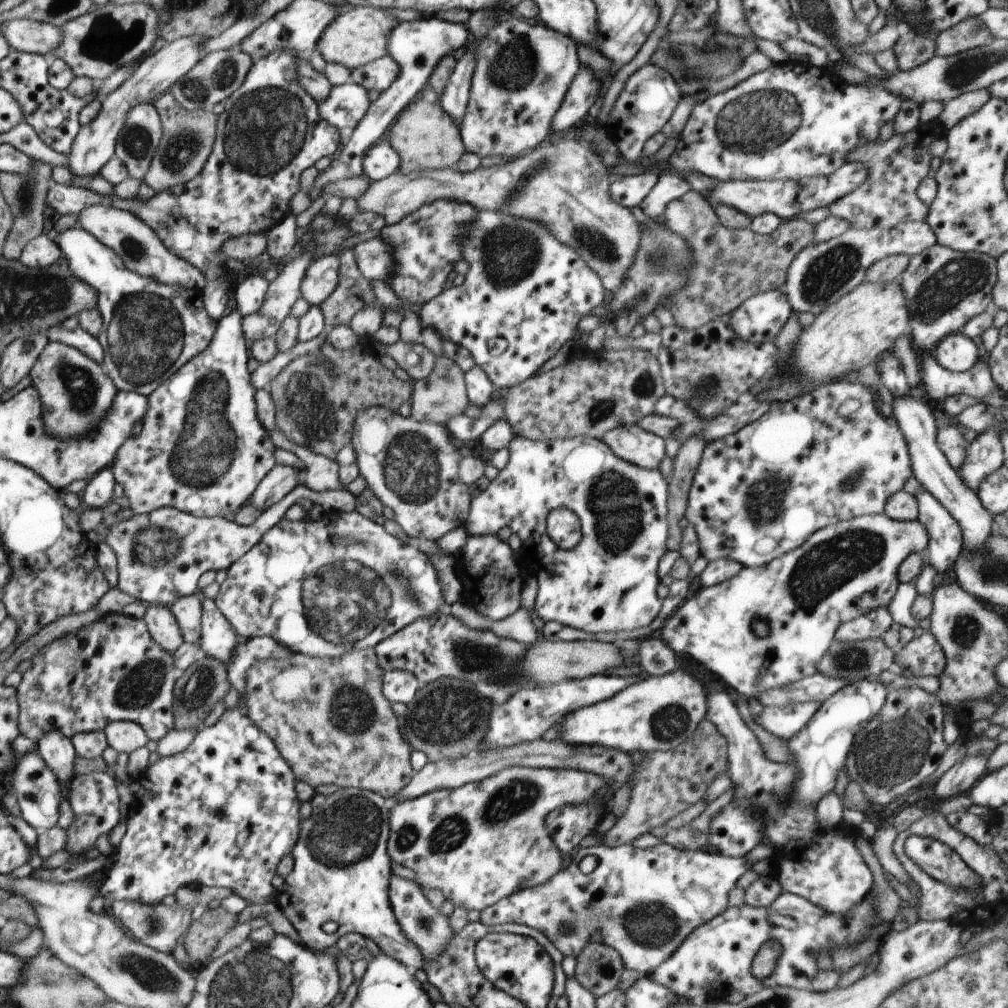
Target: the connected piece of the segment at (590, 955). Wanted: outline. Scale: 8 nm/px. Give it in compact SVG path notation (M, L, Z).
M588 942L576 957L575 977L596 998L618 986L625 970L622 956L606 944Z

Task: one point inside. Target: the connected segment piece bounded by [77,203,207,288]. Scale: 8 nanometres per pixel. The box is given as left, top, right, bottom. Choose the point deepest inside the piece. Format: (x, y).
(142, 250)

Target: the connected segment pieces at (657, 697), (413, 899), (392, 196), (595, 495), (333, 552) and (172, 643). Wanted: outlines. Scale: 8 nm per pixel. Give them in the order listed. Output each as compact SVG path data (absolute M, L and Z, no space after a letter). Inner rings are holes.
M675 669L660 678L634 682L614 698L586 706L566 715L558 728L558 738L572 746L604 746L626 754L674 750L686 742L698 724L705 719L708 708L708 688L704 678L686 669Z
M391 873L389 884L389 901L394 911L394 916L400 928L402 928L402 934L416 944L416 948L420 950L422 958L426 962L430 960L436 960L444 950L446 950L446 944L454 938L456 932L452 932L452 926L448 922L448 916L444 916L440 912L440 908L434 908L430 904L430 900L426 898L426 892L422 890L420 884L416 884L413 880L404 880L400 876Z
M552 132L541 142L540 145L533 148L532 152L526 154L525 156L516 157L515 159L510 160L507 164L492 166L491 168L483 168L480 166L477 170L466 173L462 173L456 168L457 164L454 164L452 167L446 169L433 169L430 171L421 171L409 174L403 174L400 170L398 170L396 173L393 173L387 178L378 181L371 181L370 187L365 191L365 194L362 194L362 196L356 200L358 203L358 208L360 211L371 211L375 214L381 215L385 219L387 226L401 222L406 216L413 214L422 206L430 205L435 201L457 201L460 203L470 204L474 209L478 210L491 209L511 215L512 218L526 218L526 220L530 220L530 222L538 222L538 224L546 226L546 228L548 228L548 232L550 232L550 234L552 234L558 242L562 242L562 244L570 246L572 250L576 250L576 254L578 254L578 256L580 256L580 258L582 258L586 264L589 264L590 268L596 272L596 276L600 278L602 286L604 286L609 294L616 292L616 290L622 286L622 282L626 280L626 272L632 268L632 264L634 264L634 260L636 260L636 254L638 254L638 248L640 248L640 219L637 212L612 200L612 196L610 196L610 183L613 181L613 178L611 178L608 174L608 169L602 160L600 160L600 157L596 156L596 153L588 145L583 144L581 141L577 142L575 138L562 138L562 136L557 136L556 132Z
M515 436L509 448L508 465L499 471L498 477L494 478L490 485L480 492L478 496L471 498L471 510L465 523L467 534L472 537L484 537L487 535L497 535L502 528L508 526L514 534L520 537L523 553L531 556L536 568L536 580L538 590L534 606L534 615L542 618L544 622L556 621L564 626L571 626L578 630L583 630L588 634L617 633L618 631L628 632L647 627L656 617L659 616L662 608L662 599L656 595L656 588L660 583L658 578L658 565L664 553L668 550L666 538L668 538L668 496L669 486L660 470L646 470L636 464L632 464L608 448L603 440L597 438L569 438L557 439L556 441L535 441L527 438ZM557 508L567 508L572 510L580 519L582 540L576 544L576 548L566 550L558 547L553 536L546 530L547 516L552 510Z
M336 510L324 512L318 520L308 520L303 518L298 521L291 521L284 516L273 528L270 528L261 539L259 545L255 545L253 549L242 557L238 562L230 566L227 570L228 576L226 580L219 586L218 594L214 600L217 607L222 611L229 622L233 624L234 630L237 631L241 639L251 639L252 637L272 637L278 644L282 644L292 650L294 653L302 653L310 657L339 657L348 651L364 650L374 648L376 644L382 642L388 636L406 628L410 622L414 622L416 618L426 618L426 616L434 616L440 612L440 606L446 604L444 602L444 594L442 594L442 586L438 582L438 574L434 566L429 561L426 554L420 552L417 545L411 542L404 545L399 539L385 532L383 526L368 520L358 512L343 513Z
M149 605L142 620L146 622L154 642L160 644L162 650L173 653L184 643L178 621L169 607Z

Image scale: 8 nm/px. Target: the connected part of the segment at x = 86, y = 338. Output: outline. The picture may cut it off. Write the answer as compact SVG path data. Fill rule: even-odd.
M54 326L47 330L46 336L50 341L64 344L82 351L88 355L90 359L94 359L98 363L103 362L103 340L91 336L85 332L81 327L74 330L66 330L61 326Z

